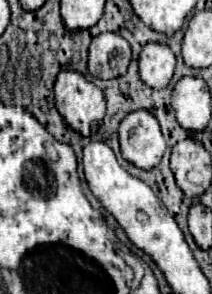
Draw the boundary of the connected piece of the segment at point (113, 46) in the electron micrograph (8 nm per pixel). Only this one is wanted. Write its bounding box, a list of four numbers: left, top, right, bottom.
[88,31,130,79]

